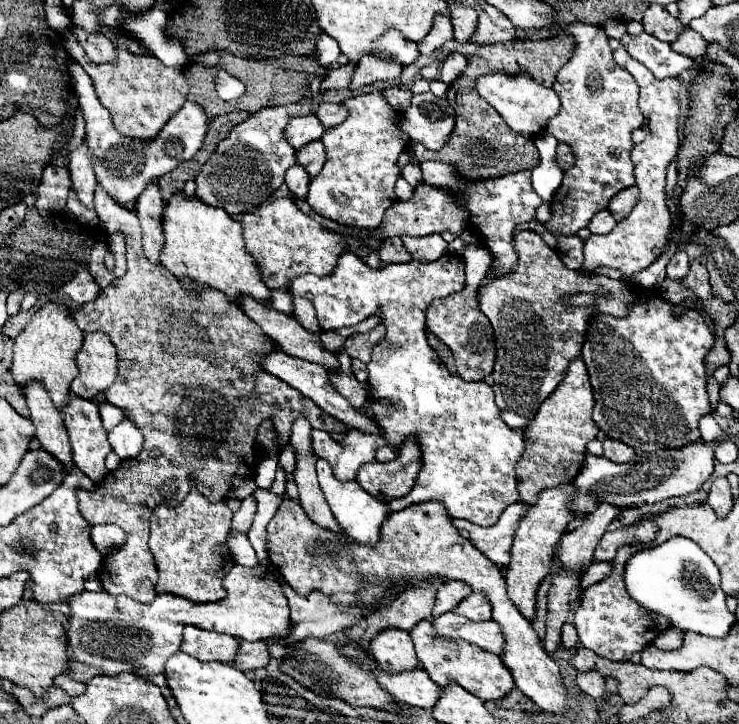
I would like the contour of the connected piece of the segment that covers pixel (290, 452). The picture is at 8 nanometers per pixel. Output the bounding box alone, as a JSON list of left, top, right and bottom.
[279,444,296,475]

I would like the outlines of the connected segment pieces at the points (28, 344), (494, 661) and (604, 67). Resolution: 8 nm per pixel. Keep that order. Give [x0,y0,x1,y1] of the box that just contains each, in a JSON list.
[[12,297,84,409],[410,619,514,701],[546,23,644,235]]

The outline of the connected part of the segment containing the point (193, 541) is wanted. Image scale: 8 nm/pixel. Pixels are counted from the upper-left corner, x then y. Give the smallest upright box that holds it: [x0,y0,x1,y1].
[150,486,234,603]

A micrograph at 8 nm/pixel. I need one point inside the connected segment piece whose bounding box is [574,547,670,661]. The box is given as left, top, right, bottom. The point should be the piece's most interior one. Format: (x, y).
(608, 621)

